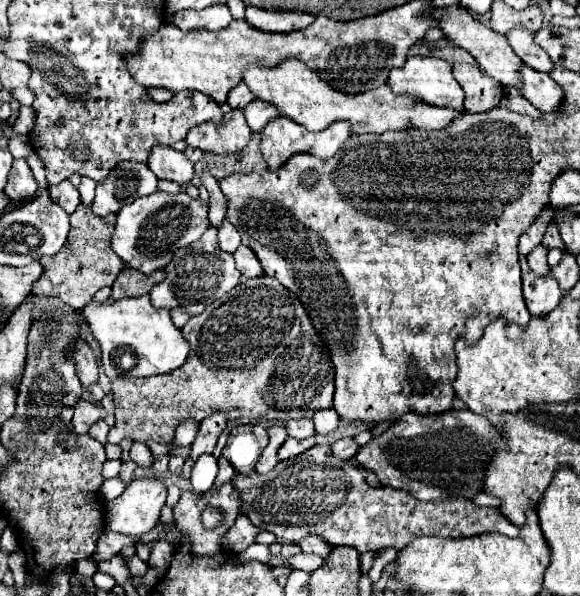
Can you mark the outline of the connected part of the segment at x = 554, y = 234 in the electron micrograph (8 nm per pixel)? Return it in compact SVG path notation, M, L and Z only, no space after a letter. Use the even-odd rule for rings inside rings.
M554 222L548 224L548 230L546 230L544 238L542 238L542 246L544 248L560 248L560 250L564 250L564 242L562 242L562 238L558 234L558 226Z

